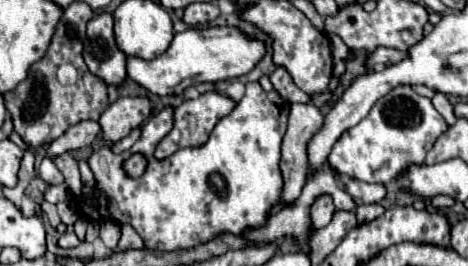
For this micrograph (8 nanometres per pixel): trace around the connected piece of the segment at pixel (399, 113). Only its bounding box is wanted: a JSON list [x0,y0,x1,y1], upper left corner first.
[328,85,446,183]

